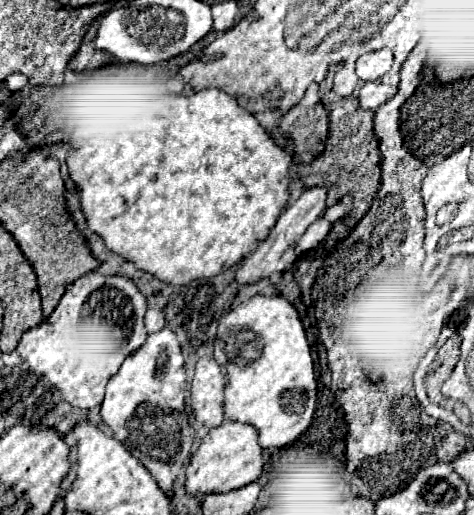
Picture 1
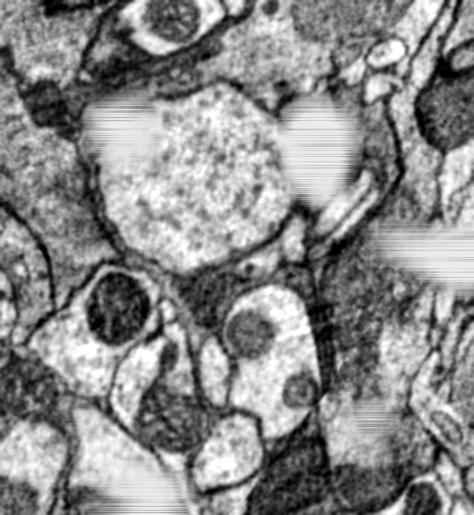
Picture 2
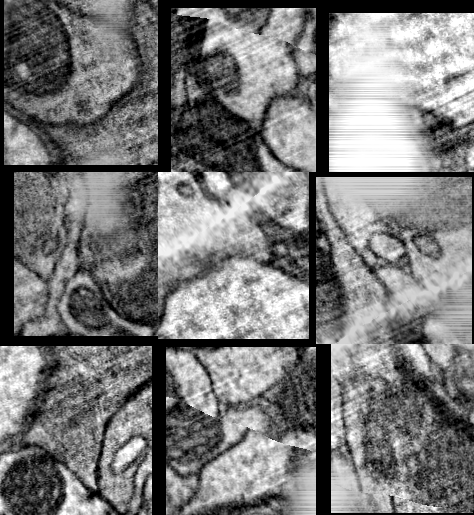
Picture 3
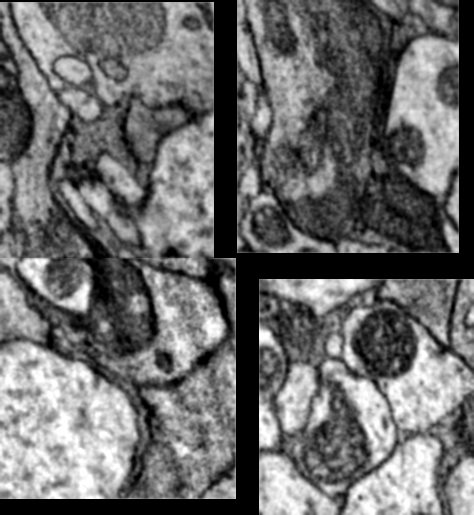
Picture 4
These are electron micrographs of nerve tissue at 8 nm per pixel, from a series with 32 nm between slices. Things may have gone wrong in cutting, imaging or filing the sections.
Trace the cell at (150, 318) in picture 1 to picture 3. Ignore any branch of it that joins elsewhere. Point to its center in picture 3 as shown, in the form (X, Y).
(473, 155)

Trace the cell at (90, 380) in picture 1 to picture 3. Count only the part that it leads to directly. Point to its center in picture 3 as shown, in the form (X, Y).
(244, 358)

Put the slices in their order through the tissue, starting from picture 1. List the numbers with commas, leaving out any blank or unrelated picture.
1, 2, 4, 3

